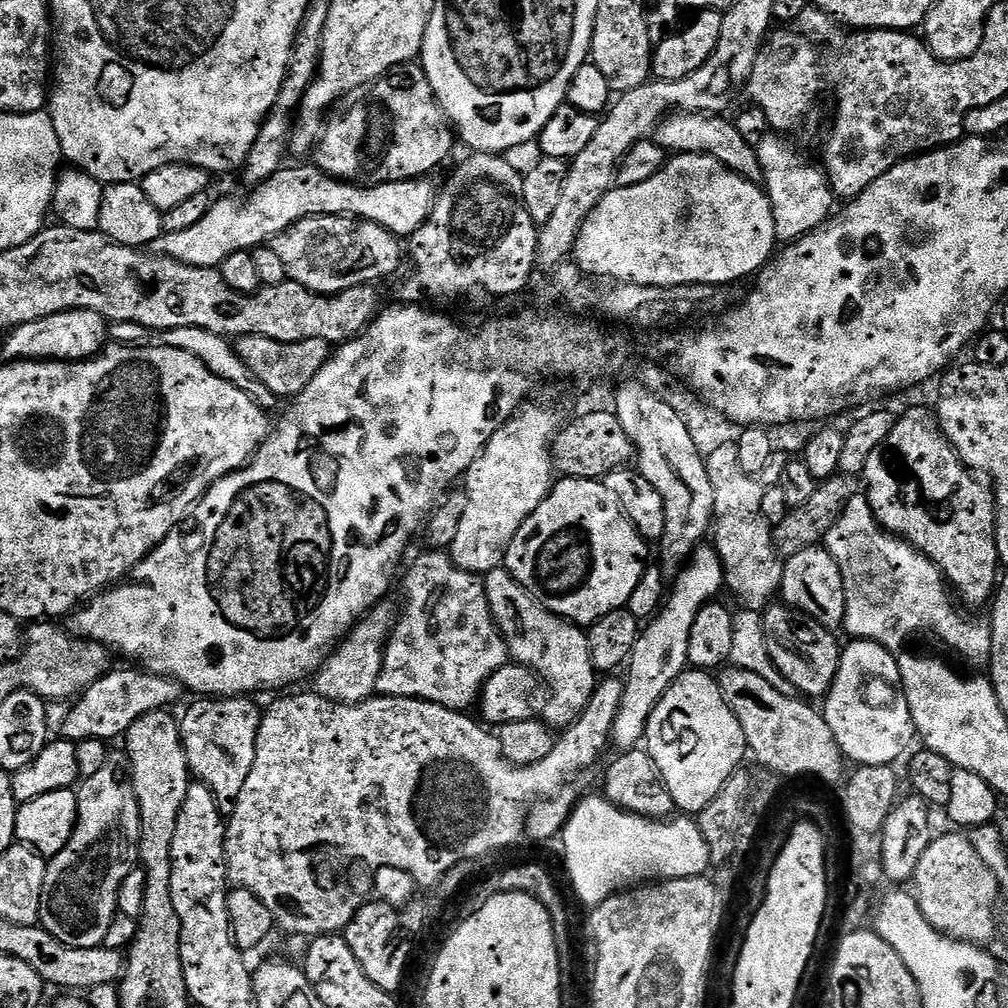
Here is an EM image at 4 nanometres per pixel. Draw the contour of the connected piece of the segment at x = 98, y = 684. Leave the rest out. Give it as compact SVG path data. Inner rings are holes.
M136 666L110 670L98 678L87 690L75 697L72 709L64 716L63 739L79 742L102 740L112 742L115 736L123 737L142 718L142 714L171 709L180 700L181 685L168 676L156 676L153 672Z

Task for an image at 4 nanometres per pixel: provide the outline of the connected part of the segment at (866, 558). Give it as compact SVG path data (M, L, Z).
M867 495L856 496L848 505L844 514L826 537L828 552L838 562L844 572L844 615L843 627L848 628L849 637L858 640L873 640L875 644L889 650L900 650L905 647L904 639L915 628L929 628L937 632L956 652L961 652L972 664L987 665L992 659L992 625L980 620L967 620L960 612L952 609L953 593L942 573L931 564L922 553L899 536L884 531L872 515Z

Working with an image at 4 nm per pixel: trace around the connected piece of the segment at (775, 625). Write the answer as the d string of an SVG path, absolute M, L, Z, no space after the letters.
M783 602L770 603L762 613L768 650L782 677L796 688L801 697L827 696L840 665L842 644L836 641L837 633Z

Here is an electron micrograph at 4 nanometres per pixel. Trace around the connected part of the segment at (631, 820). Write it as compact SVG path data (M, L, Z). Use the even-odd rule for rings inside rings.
M603 795L588 796L573 807L568 823L564 826L564 864L568 867L568 876L572 879L572 888L576 896L587 906L606 902L617 892L633 886L643 886L649 882L677 880L691 876L704 876L710 868L706 838L702 838L700 825L695 819L649 818L625 812L617 804L610 803Z

